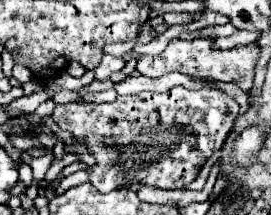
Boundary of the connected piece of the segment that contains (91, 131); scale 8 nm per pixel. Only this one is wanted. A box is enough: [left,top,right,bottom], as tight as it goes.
[52,87,240,193]

